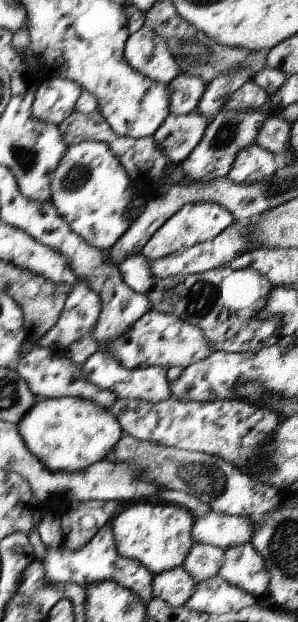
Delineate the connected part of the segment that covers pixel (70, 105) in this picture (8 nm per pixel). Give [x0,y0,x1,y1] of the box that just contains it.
[32,79,82,125]

